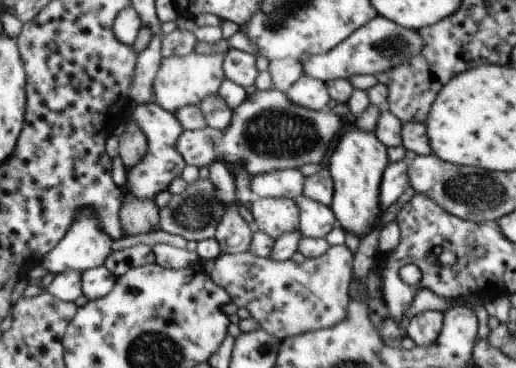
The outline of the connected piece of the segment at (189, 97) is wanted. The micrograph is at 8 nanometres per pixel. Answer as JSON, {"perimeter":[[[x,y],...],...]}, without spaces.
{"perimeter":[[[193,51],[185,56],[162,58],[161,68],[153,82],[153,103],[175,115],[175,110],[179,110],[182,106],[197,106],[203,98],[218,94],[221,83],[225,79],[223,62],[225,62],[225,52],[202,55]]]}

